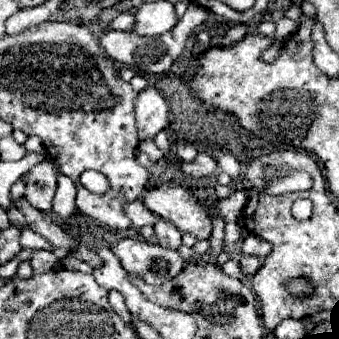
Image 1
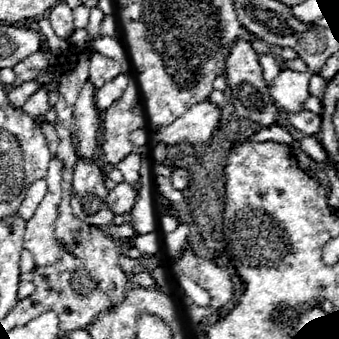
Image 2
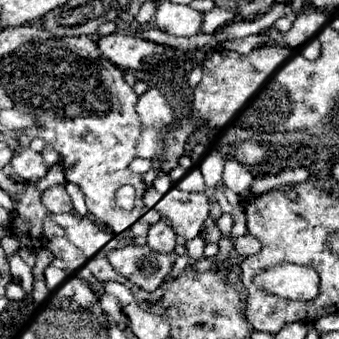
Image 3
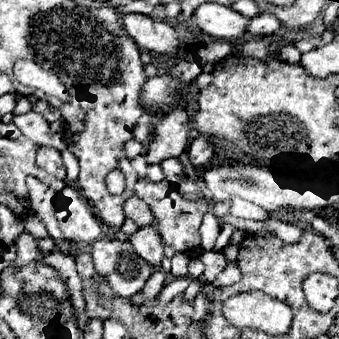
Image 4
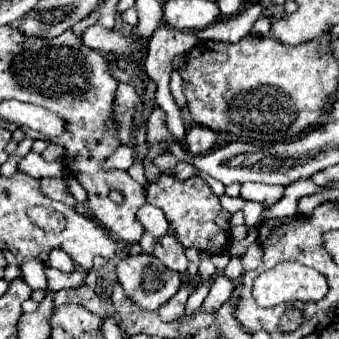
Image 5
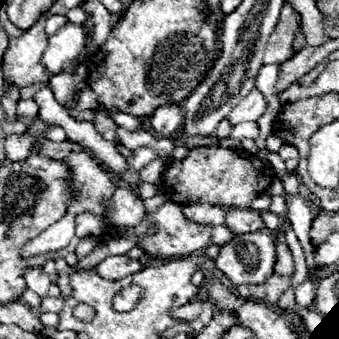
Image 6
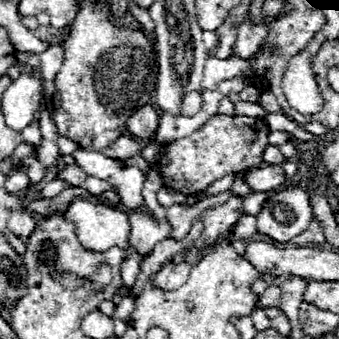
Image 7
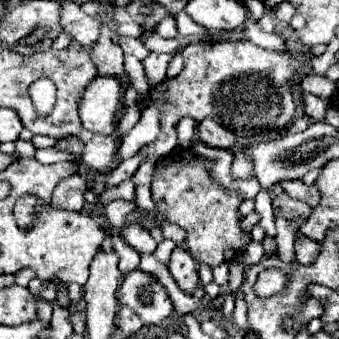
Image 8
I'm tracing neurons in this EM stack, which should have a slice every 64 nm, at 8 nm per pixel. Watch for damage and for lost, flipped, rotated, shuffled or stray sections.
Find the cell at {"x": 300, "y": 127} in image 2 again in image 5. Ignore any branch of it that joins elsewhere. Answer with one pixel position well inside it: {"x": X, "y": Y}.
{"x": 229, "y": 2}

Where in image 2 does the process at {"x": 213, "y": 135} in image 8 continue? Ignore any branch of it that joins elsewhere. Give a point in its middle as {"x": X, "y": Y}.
{"x": 180, "y": 178}

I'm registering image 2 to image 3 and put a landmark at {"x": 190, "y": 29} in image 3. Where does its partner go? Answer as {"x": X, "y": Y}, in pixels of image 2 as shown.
{"x": 293, "y": 110}

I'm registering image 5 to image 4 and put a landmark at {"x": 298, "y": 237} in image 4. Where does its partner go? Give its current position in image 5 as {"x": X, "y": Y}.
{"x": 311, "y": 202}

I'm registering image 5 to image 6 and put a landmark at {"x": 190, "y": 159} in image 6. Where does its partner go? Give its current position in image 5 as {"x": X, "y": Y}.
{"x": 190, "y": 179}

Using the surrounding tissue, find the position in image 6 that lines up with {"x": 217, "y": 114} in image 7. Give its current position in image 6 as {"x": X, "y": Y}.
{"x": 237, "y": 142}

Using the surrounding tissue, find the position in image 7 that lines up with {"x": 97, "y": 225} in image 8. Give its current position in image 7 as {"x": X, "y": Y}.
{"x": 210, "y": 251}

